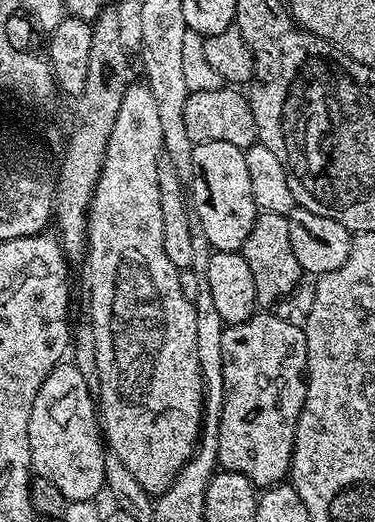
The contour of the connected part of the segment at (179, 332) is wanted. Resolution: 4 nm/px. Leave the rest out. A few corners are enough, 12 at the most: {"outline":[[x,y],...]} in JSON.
{"outline":[[121,97],[91,194],[97,414],[152,497],[199,442],[160,115]]}

